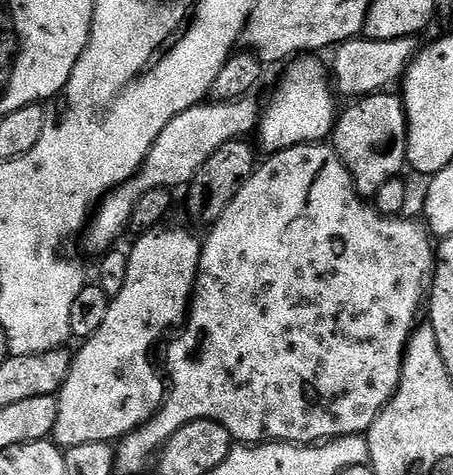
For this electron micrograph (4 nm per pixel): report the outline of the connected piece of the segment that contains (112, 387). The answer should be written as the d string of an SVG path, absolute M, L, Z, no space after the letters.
M160 227L134 238L135 246L127 253L129 272L125 275L125 288L121 295L111 299L105 323L97 330L97 335L86 338L80 344L83 346L79 353L77 349L71 358L69 379L65 379L57 394L57 423L51 432L55 444L64 451L81 447L81 443L118 442L138 425L144 425L163 406L165 377L151 362L151 348L170 329L178 330L186 322L195 281L199 278L199 260L204 244L187 229L167 228Z

